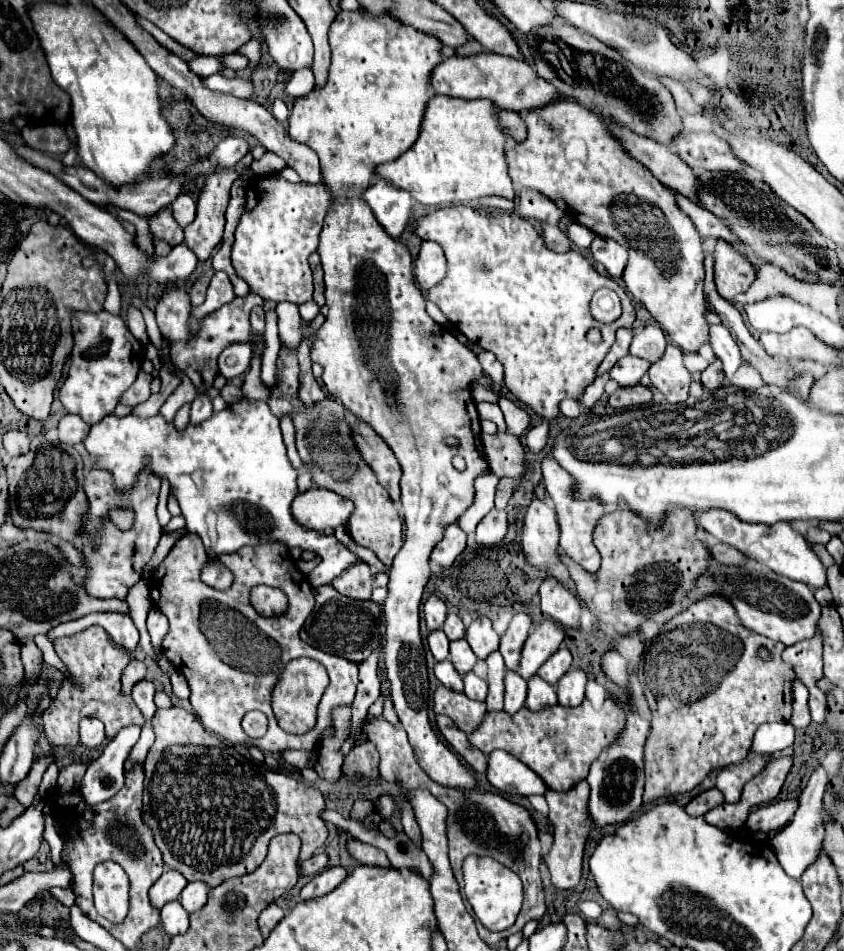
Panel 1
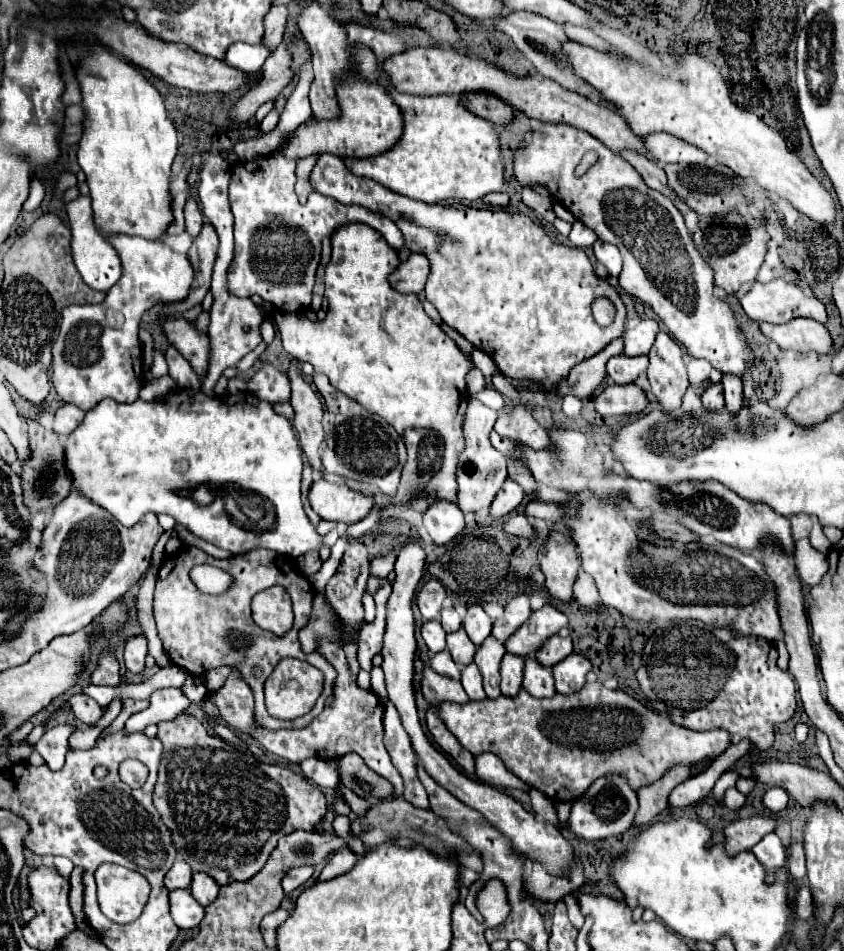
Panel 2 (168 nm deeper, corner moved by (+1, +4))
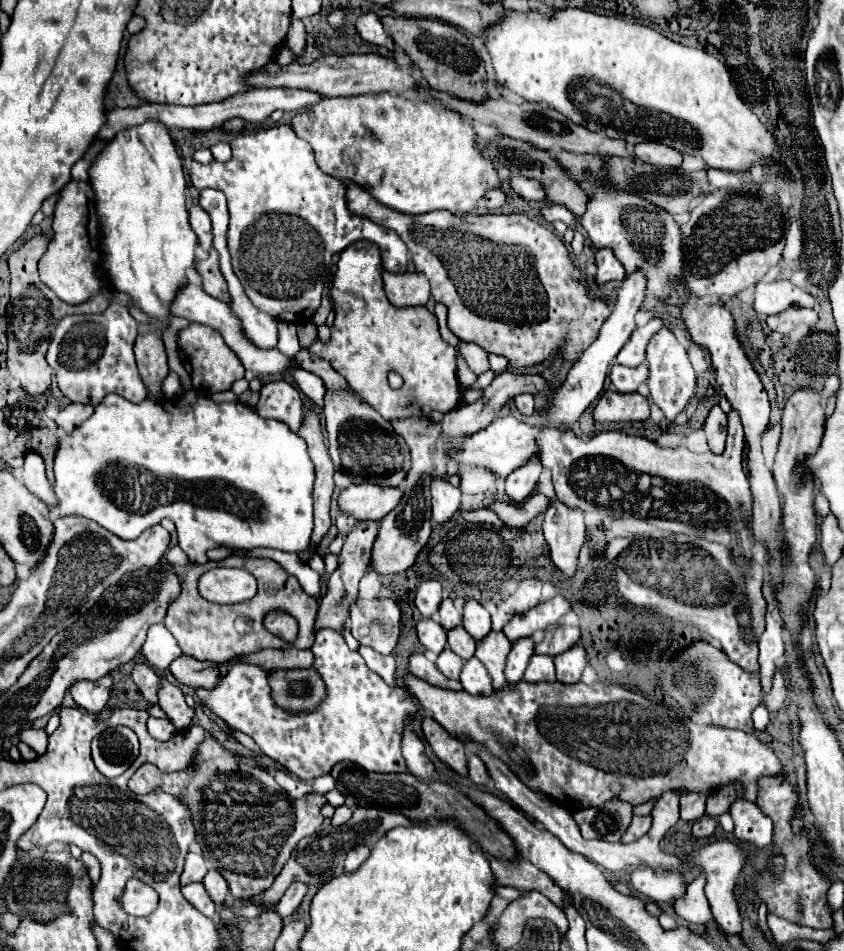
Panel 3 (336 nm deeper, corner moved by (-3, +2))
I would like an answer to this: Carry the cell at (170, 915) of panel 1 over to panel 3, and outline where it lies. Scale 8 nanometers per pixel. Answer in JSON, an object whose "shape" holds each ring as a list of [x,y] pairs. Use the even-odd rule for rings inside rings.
{"shape":[[[192,883],[192,885],[184,885],[182,887],[184,897],[188,899],[188,903],[196,905],[196,909],[200,913],[204,913],[206,917],[214,917],[214,901],[210,899],[210,895],[206,893],[202,883]]]}

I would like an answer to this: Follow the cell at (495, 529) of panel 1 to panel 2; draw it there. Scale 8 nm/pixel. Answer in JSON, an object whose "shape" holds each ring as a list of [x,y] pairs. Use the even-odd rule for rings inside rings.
{"shape":[[[506,481],[504,487],[500,489],[500,493],[496,495],[496,499],[492,501],[492,507],[490,507],[490,517],[492,519],[504,519],[508,517],[510,513],[514,513],[514,509],[522,503],[524,499],[524,493],[522,489],[514,483],[514,481]]]}

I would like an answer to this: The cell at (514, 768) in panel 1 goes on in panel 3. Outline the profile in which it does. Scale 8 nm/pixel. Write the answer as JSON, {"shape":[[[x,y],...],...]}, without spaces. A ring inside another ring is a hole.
{"shape":[[[476,755],[468,757],[468,779],[470,779],[474,785],[486,785],[486,783],[490,781],[484,763],[482,763],[480,757],[476,757]]]}

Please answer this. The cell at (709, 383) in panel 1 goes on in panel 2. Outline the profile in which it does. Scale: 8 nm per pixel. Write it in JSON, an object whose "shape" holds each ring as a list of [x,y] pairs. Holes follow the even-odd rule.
{"shape":[[[710,383],[702,393],[702,403],[708,409],[722,409],[724,407],[724,391],[720,383]]]}

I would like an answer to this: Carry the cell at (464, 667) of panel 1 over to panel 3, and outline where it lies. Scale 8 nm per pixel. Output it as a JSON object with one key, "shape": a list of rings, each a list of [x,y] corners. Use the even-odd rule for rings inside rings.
{"shape":[[[458,625],[456,629],[450,629],[446,635],[448,635],[448,645],[456,655],[460,655],[464,661],[474,657],[476,641],[466,633],[466,629],[462,625]]]}

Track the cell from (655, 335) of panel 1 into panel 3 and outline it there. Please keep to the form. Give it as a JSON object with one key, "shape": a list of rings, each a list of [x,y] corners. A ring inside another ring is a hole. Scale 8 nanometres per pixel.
{"shape":[[[650,319],[644,327],[638,327],[632,337],[628,339],[628,343],[622,347],[622,351],[616,357],[616,363],[626,365],[626,367],[636,367],[640,363],[644,363],[646,359],[646,345],[652,339],[654,333],[658,333],[658,329],[662,329],[662,321],[660,319]]]}

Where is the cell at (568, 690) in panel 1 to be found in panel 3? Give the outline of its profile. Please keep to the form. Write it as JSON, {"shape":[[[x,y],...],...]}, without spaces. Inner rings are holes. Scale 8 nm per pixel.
{"shape":[[[576,643],[572,649],[560,653],[554,657],[554,665],[556,665],[556,679],[562,683],[578,683],[580,675],[584,671],[588,663],[586,651],[582,647],[582,643]]]}

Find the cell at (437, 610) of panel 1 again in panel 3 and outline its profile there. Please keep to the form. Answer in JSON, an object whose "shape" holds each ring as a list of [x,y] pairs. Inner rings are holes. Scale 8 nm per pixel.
{"shape":[[[428,579],[418,585],[414,603],[424,617],[434,617],[438,613],[440,601],[442,601],[442,585],[436,579]]]}

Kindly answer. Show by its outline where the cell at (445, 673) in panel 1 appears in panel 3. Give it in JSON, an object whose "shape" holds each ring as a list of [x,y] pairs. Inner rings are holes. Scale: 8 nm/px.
{"shape":[[[446,647],[446,649],[438,655],[436,665],[438,665],[438,669],[440,669],[446,677],[450,677],[450,679],[458,679],[458,677],[460,677],[462,659],[460,659],[450,647]]]}

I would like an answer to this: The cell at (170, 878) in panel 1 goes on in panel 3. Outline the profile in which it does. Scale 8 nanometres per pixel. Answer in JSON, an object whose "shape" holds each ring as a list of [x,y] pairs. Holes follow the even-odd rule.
{"shape":[[[190,851],[186,855],[186,865],[184,865],[184,873],[180,877],[180,883],[188,885],[188,883],[194,883],[194,881],[202,881],[206,871],[208,871],[208,867],[206,867],[206,861],[204,861],[202,853],[192,853]]]}

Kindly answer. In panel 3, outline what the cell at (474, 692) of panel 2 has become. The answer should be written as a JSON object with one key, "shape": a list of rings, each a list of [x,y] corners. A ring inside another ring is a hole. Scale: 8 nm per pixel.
{"shape":[[[476,657],[464,663],[462,673],[460,673],[460,683],[462,683],[462,689],[472,695],[490,695],[494,691],[488,671]]]}

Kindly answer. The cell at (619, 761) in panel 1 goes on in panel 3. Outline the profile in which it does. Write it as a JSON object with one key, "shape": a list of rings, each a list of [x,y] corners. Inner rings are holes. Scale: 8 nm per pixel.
{"shape":[[[612,799],[602,809],[576,811],[574,819],[584,839],[604,839],[616,843],[632,821],[632,805]]]}

